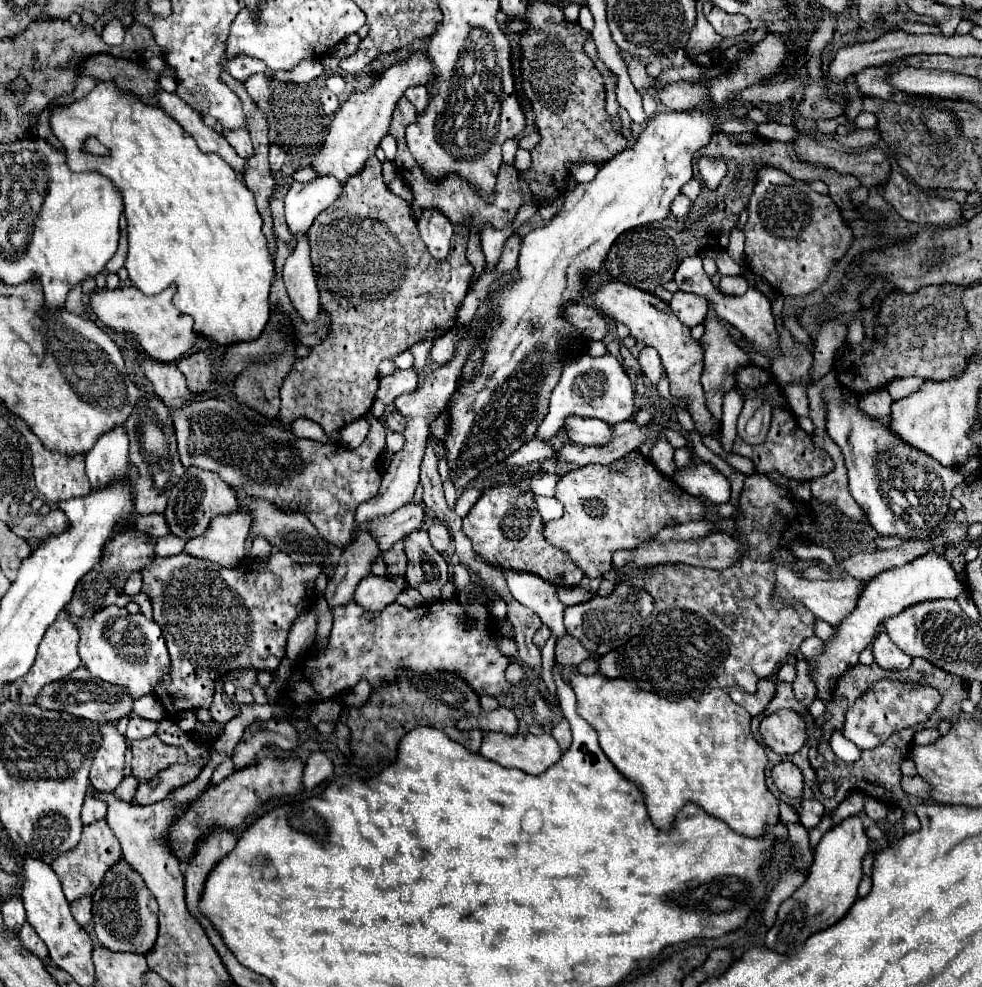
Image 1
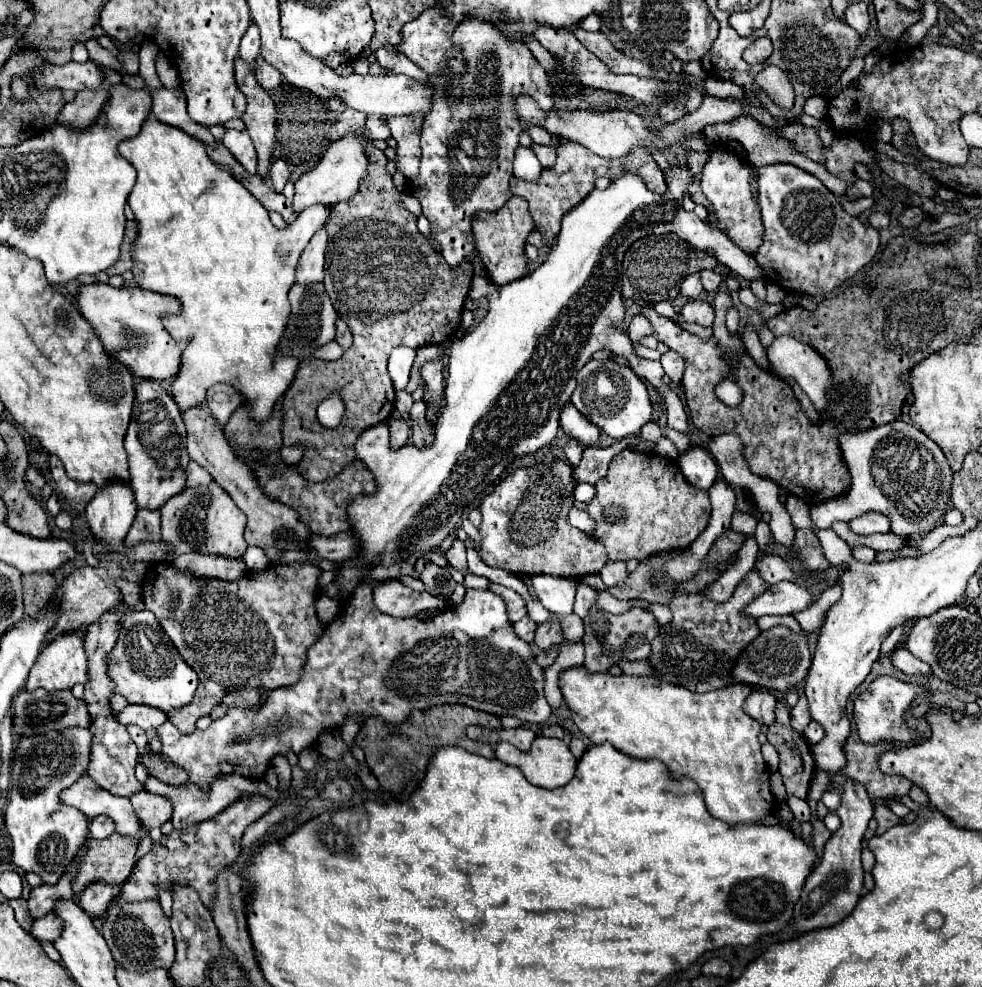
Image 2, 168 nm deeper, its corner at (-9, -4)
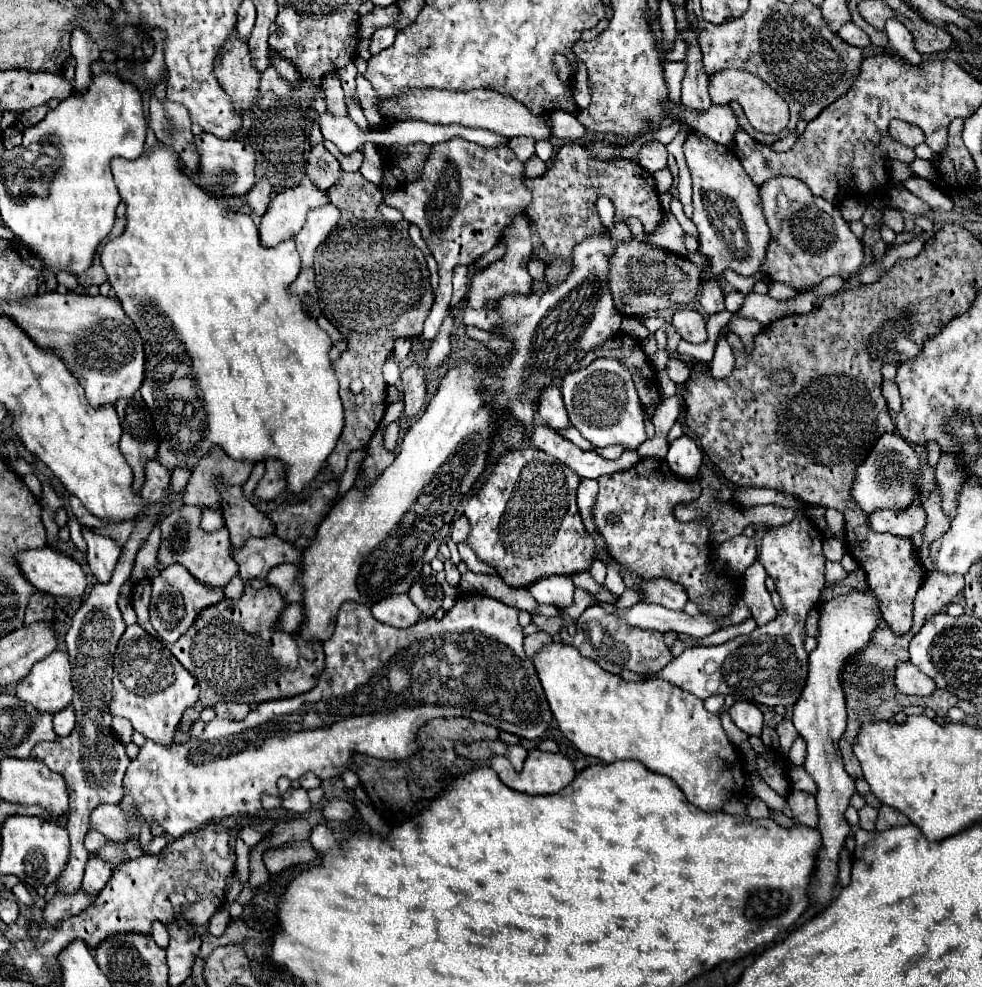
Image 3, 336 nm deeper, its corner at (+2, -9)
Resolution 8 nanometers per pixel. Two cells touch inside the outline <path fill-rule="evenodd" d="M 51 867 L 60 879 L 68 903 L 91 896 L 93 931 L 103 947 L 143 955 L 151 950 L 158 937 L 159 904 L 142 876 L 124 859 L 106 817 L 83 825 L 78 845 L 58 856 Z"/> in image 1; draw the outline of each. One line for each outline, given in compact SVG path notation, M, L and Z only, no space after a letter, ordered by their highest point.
M105 817L92 824L83 825L78 845L58 856L52 862L51 867L60 879L66 900L71 903L82 896L94 894L99 884L102 883L107 869L111 868L111 865L114 865L115 861L120 860L121 857L123 857L121 846Z
M124 857L107 869L102 883L91 895L91 905L93 931L103 947L115 952L145 955L154 946L158 937L159 904L142 880L142 876L126 862Z

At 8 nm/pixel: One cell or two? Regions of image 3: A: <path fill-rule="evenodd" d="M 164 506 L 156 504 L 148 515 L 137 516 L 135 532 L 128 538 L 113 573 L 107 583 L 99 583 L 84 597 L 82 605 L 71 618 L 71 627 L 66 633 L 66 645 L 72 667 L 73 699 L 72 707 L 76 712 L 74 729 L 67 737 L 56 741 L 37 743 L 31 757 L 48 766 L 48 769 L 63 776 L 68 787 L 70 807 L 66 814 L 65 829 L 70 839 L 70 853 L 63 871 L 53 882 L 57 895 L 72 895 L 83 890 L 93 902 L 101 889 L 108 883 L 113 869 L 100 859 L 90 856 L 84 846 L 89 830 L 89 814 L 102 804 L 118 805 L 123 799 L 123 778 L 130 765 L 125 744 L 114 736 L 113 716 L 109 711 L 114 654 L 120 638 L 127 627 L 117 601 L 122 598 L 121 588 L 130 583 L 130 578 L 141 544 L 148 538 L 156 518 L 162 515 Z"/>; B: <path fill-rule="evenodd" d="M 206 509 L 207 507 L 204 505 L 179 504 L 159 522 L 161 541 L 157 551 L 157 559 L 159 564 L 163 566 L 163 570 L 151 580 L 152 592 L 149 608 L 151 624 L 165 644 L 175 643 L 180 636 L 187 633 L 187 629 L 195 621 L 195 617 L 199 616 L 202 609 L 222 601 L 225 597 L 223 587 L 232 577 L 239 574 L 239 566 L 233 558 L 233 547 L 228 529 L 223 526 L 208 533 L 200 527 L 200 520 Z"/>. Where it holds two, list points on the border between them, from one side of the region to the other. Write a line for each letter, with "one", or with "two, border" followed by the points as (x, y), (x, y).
A: two, border (91, 856), (84, 865), (80, 884), (81, 889)
B: two, border (163, 568), (168, 564), (179, 563), (202, 583), (210, 587), (222, 588)

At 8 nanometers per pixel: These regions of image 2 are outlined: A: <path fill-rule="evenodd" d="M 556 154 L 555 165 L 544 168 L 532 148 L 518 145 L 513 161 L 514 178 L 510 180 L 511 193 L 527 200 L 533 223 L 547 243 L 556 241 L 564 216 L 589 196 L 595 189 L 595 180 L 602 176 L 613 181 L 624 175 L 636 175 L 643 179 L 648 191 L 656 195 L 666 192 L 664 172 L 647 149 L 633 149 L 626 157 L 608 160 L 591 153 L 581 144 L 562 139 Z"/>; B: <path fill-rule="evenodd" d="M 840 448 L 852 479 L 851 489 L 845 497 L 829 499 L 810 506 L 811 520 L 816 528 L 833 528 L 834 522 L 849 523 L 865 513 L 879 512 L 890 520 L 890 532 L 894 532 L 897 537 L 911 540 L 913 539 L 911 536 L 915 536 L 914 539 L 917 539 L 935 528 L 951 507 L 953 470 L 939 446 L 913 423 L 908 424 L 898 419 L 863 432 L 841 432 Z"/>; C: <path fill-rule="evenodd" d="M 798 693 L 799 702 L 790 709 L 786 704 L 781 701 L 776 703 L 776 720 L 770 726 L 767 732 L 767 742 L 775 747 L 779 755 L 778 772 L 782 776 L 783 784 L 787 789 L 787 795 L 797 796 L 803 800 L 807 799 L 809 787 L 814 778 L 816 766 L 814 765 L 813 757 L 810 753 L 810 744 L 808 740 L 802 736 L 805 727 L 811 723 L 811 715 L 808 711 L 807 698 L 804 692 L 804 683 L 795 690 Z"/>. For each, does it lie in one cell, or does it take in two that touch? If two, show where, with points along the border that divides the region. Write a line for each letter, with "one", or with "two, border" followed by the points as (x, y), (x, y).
A: two, border (544, 168), (540, 176), (533, 181), (514, 178)
B: one
C: two, border (790, 709), (789, 724), (801, 735)

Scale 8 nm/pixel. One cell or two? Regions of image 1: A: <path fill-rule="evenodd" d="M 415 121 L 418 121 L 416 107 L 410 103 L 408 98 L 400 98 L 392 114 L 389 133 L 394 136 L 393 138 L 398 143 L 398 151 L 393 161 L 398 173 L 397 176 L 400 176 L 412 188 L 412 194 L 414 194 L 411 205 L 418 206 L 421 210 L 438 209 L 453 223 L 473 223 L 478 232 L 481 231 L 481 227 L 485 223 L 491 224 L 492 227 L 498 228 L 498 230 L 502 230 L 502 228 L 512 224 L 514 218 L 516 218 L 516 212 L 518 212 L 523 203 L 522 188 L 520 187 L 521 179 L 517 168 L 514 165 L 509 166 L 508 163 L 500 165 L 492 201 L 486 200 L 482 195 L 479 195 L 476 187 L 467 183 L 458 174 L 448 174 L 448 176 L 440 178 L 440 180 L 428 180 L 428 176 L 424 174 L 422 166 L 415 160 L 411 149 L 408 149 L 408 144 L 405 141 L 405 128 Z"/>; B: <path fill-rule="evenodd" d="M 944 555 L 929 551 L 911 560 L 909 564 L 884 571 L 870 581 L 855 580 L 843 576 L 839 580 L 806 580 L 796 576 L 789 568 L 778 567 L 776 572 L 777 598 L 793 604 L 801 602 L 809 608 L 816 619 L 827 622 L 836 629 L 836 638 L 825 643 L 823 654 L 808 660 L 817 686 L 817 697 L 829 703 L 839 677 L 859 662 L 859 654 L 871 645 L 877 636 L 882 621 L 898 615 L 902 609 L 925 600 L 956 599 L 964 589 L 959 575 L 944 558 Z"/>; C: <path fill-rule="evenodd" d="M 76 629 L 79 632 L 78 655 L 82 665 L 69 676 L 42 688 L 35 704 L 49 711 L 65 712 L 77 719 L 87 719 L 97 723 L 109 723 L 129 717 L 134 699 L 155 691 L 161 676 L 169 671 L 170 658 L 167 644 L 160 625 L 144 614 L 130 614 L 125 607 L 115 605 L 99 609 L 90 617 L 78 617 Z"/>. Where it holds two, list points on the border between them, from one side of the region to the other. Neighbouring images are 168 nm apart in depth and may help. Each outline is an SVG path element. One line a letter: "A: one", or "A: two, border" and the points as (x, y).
A: one
B: two, border (867, 581), (858, 594), (853, 610), (836, 629)
C: two, border (82, 665), (96, 677), (104, 681), (118, 683), (134, 698)

